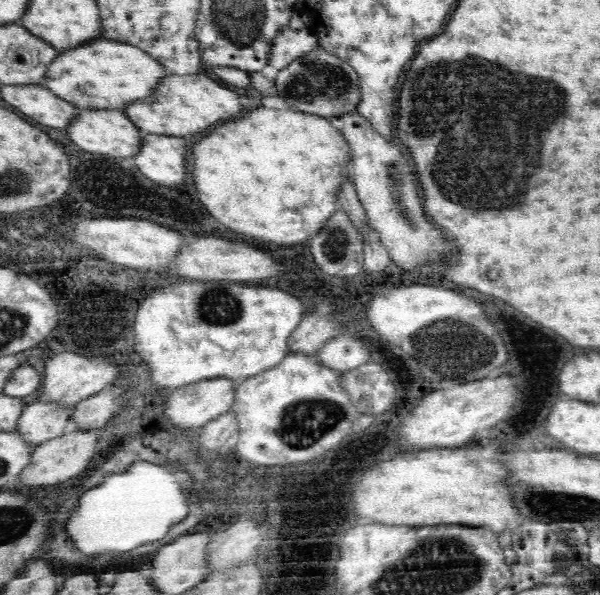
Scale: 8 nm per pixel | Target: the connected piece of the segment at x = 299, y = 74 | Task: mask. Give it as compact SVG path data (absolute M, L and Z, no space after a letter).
M317 50L292 61L291 65L280 70L273 84L277 95L283 97L289 110L328 120L359 115L359 104L364 96L359 74L346 61L325 50Z

